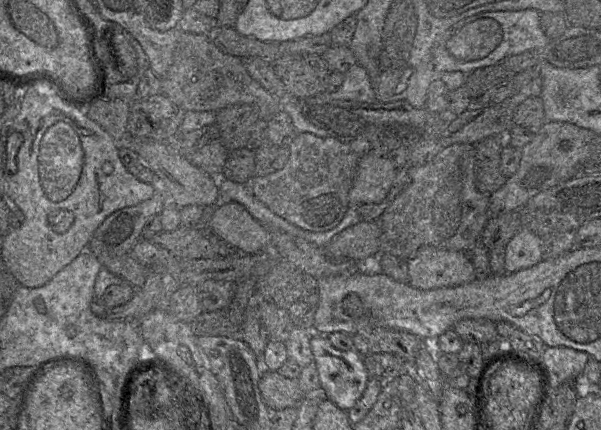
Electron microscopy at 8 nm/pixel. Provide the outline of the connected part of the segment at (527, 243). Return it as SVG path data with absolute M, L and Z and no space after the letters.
M522 227L505 246L505 271L529 268L542 260L542 239Z

